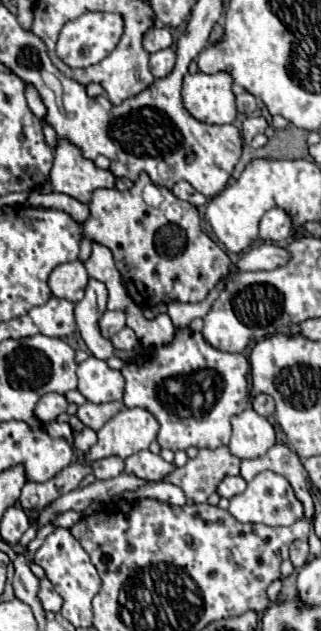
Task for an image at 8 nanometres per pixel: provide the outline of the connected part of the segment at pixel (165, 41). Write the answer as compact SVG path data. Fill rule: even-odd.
M150 28L144 34L144 50L146 52L158 52L162 48L170 48L172 46L172 34L168 28Z

